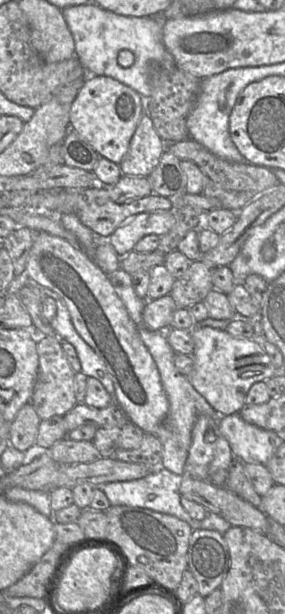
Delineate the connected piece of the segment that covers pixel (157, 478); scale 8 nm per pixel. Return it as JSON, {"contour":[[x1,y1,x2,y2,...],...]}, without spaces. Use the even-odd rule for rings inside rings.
{"contour":[[160,468,141,479,107,483,104,485,97,485,96,488,102,489,111,506,140,507,173,515,180,520,187,522,192,529,214,529,221,534,224,534,230,529,230,527,232,527,225,519,209,511,207,511,204,521,197,521,191,518,191,516,182,507,180,485,181,475,172,473,166,468]]}

